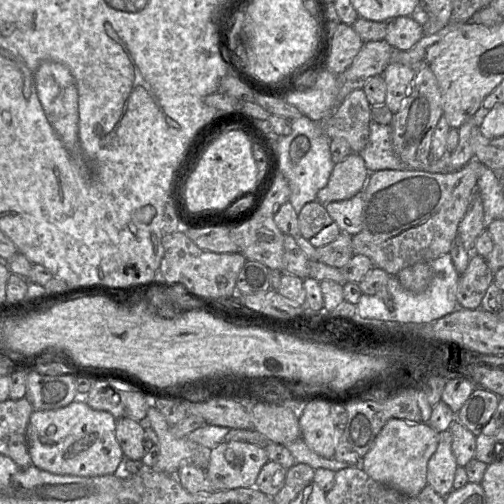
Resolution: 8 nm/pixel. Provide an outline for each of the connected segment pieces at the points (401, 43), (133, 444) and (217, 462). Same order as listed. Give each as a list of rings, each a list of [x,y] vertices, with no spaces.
[[[397,17],[387,23],[386,42],[398,51],[408,51],[424,36],[422,26],[412,17]]]
[[[131,418],[116,420],[116,438],[127,458],[141,460],[144,456],[145,429],[145,422],[138,422]]]
[[[240,440],[223,441],[207,452],[208,467],[206,473],[214,491],[254,487],[259,472],[269,461],[265,448]]]

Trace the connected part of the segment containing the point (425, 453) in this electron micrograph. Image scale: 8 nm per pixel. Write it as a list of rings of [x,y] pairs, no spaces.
[[[392,418],[378,433],[373,446],[362,458],[362,470],[375,481],[407,496],[417,497],[427,485],[427,465],[438,446],[438,432],[428,423]]]

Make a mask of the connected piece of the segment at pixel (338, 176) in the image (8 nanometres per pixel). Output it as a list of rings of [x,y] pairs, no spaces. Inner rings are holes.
[[[351,153],[341,162],[335,163],[328,183],[318,191],[316,201],[326,205],[352,198],[363,191],[369,174],[359,153]]]

